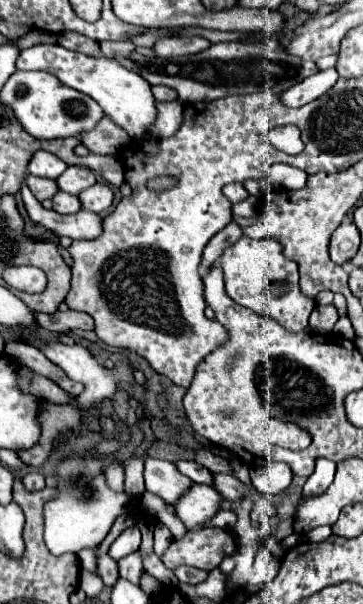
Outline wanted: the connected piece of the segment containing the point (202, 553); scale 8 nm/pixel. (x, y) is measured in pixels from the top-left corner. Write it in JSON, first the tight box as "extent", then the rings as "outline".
{"extent":[162,528,236,572],"outline":[[[224,528],[190,530],[180,542],[172,542],[162,562],[174,570],[180,564],[209,572],[236,550],[236,538]]]}

